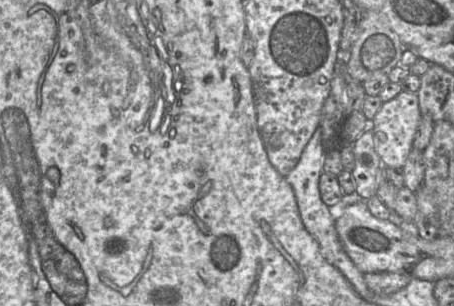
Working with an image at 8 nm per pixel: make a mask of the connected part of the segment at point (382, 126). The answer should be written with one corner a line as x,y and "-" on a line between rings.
402,91
391,100
383,102
372,119
374,145
383,166
403,168
413,148
415,134
421,118
422,114
416,93

